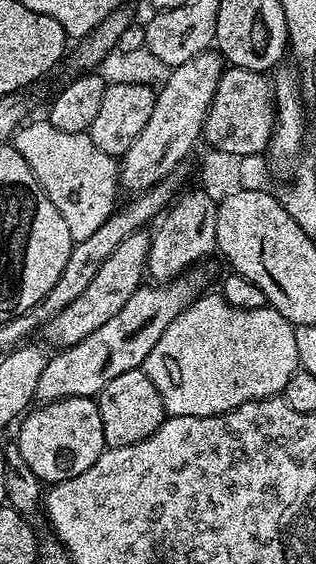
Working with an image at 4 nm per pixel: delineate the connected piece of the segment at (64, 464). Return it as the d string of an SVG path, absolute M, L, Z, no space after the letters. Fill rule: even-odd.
M66 397L40 404L18 422L18 429L17 442L21 456L43 483L68 481L81 475L81 471L89 471L105 448L101 411L89 397Z

